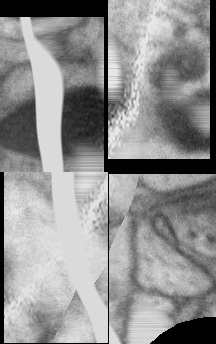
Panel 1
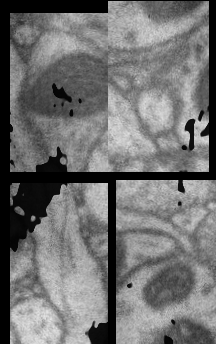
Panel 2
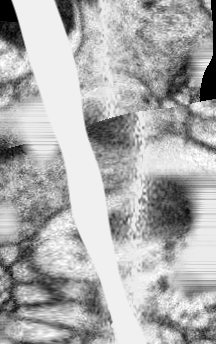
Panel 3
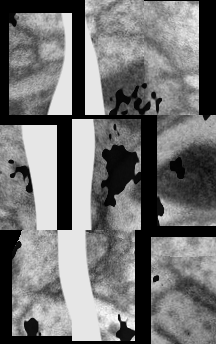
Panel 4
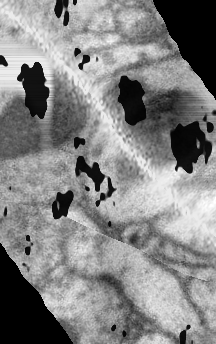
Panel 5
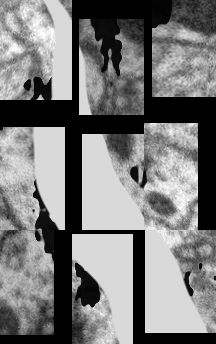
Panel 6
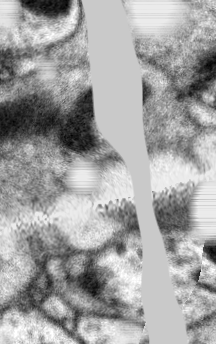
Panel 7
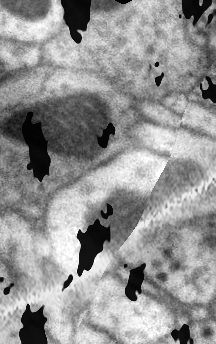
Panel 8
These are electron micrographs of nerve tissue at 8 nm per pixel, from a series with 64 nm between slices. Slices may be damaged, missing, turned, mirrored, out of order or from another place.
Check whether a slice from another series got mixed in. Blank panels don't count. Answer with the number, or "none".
6

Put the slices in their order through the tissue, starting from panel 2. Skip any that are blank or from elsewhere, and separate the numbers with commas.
2, 1, 5, 8, 4, 3, 7

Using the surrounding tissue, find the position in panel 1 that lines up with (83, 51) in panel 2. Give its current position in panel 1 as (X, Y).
(91, 84)

